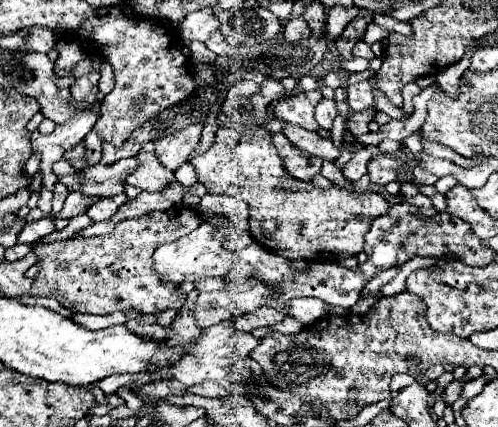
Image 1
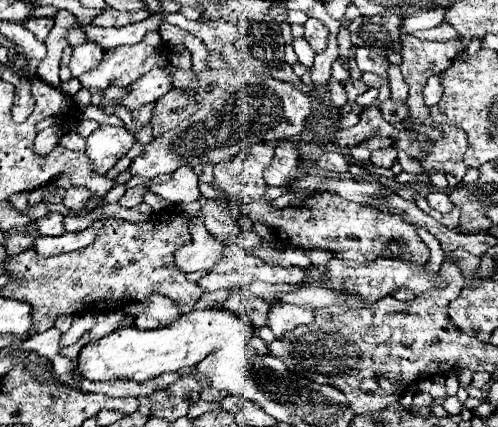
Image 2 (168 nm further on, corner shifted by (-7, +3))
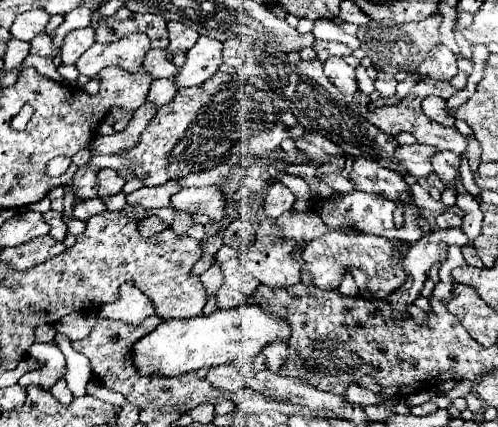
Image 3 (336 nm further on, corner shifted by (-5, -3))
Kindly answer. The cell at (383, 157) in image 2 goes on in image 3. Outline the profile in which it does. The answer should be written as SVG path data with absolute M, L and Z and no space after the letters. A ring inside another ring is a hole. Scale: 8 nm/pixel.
M416 142L412 146L400 146L396 150L396 158L400 160L402 166L406 166L406 170L412 176L416 176L416 178L428 178L434 172L432 164L430 164L430 158L434 156L434 152L438 152L438 148Z

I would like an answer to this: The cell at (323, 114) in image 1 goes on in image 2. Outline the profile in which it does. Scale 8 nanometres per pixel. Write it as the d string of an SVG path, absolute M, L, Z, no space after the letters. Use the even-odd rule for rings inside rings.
M330 78L330 98L332 98L332 104L334 104L336 108L342 108L342 106L346 104L344 86L342 86L338 80L334 80L334 78Z

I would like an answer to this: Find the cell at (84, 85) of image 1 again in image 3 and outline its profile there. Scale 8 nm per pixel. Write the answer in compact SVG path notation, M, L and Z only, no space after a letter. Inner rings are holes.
M86 26L74 32L68 32L62 44L62 62L64 64L76 64L76 60L94 44L94 28Z

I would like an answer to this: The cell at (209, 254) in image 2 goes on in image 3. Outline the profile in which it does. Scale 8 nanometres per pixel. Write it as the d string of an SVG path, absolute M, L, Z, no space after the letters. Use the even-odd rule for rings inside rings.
M176 212L176 220L172 222L172 230L176 234L186 234L186 230L192 226L192 220L186 212Z

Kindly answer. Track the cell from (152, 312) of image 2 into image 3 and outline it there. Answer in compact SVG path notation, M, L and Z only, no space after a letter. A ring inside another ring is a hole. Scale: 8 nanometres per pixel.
M124 282L124 286L120 288L118 300L102 304L98 310L98 316L102 318L132 322L132 324L138 324L152 314L156 312L150 298L144 292L140 292L134 282Z

